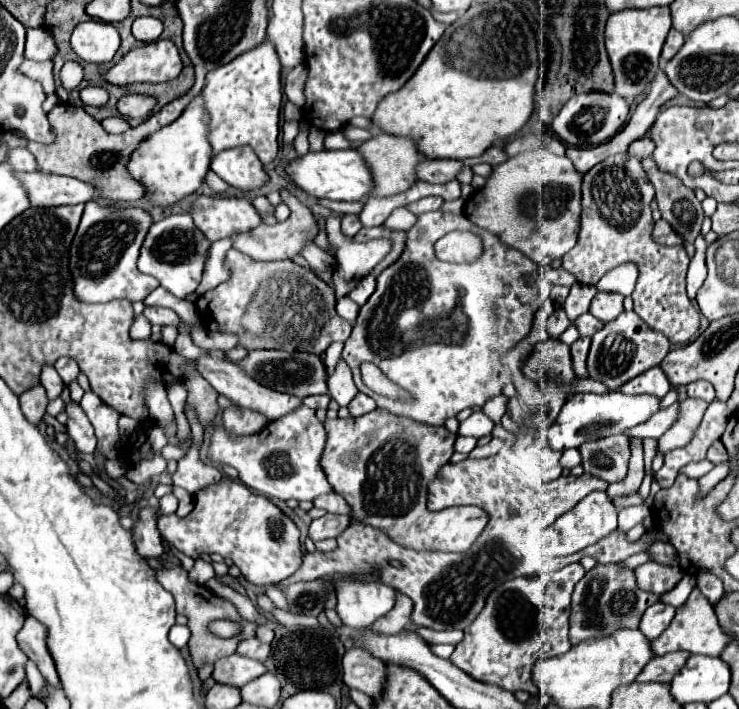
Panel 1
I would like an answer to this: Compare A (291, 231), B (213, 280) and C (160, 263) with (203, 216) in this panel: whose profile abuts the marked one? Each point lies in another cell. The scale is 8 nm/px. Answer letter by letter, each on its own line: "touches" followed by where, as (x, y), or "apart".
A: touches (245, 231)
B: touches (219, 239)
C: touches (198, 228)

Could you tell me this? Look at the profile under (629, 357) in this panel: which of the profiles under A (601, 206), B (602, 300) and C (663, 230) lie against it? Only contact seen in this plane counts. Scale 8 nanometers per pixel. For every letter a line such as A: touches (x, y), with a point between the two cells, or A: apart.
A: touches (653, 328)
B: touches (614, 318)
C: apart

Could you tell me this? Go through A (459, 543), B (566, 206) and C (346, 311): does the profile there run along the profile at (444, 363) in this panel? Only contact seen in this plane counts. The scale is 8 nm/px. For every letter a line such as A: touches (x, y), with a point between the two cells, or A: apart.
A: touches (409, 418)
B: touches (500, 240)
C: touches (356, 316)

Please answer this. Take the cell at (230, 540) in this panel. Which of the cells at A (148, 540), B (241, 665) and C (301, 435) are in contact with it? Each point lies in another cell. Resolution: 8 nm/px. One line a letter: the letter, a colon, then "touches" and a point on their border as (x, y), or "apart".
A: touches (157, 527)
B: apart
C: touches (254, 490)

